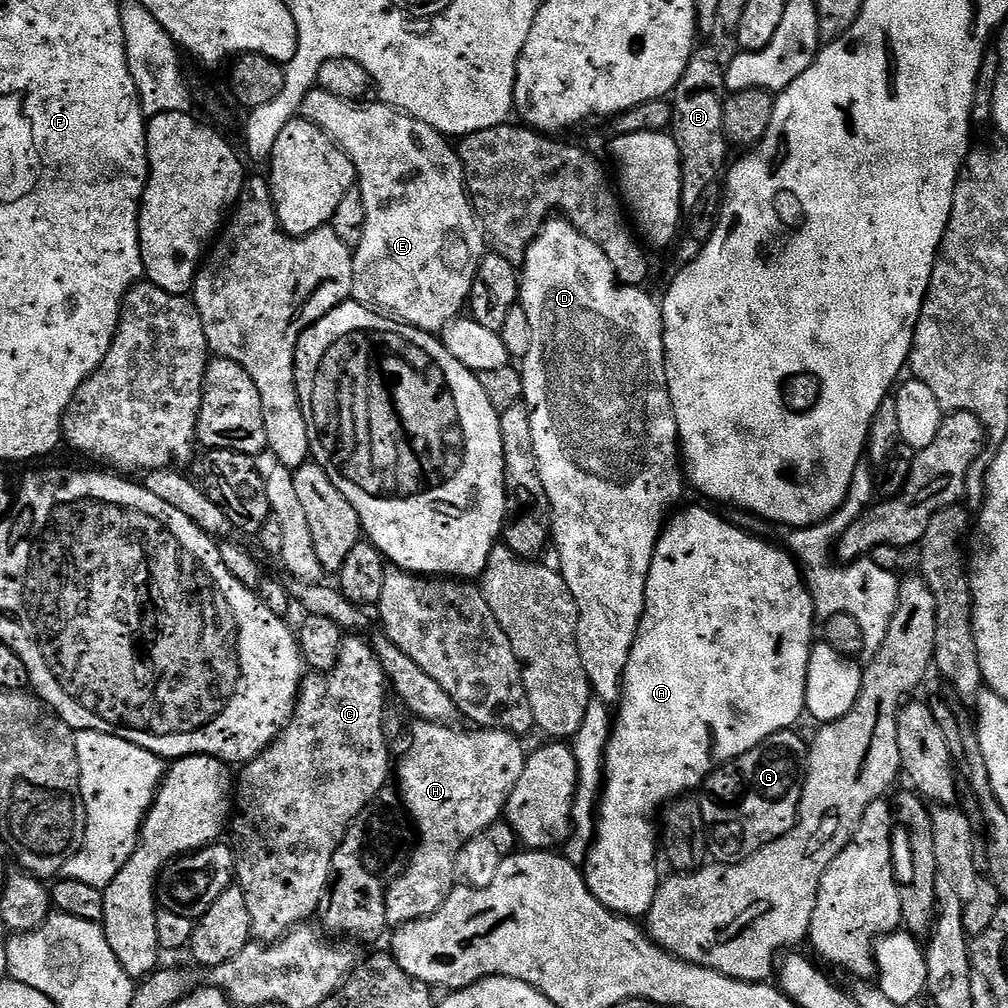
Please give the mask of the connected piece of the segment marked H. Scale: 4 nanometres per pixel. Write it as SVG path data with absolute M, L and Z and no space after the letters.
M416 722L412 728L412 745L408 748L408 753L400 760L400 788L398 787L398 795L407 808L409 817L414 825L415 835L418 837L418 843L415 845L414 851L409 859L408 867L404 869L401 876L392 881L388 886L386 894L386 922L389 929L395 930L401 928L403 924L409 924L415 920L426 918L430 914L434 914L446 902L446 898L452 893L454 881L457 879L456 859L458 858L458 850L462 850L462 846L466 846L466 842L470 842L470 838L474 838L474 834L478 834L482 830L486 830L491 824L497 823L504 815L504 807L510 798L510 794L514 790L514 786L518 782L518 778L522 778L522 770L524 769L524 761L526 759L526 748L523 748L521 737L503 732L497 728L477 727L476 732L463 732L463 727L449 726L447 724L431 724L429 722Z

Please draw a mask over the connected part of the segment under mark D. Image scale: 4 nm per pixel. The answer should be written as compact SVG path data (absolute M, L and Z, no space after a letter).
M563 218L547 220L542 226L542 230L536 235L536 241L528 248L520 276L518 304L526 310L526 318L530 318L532 331L530 354L526 354L526 358L522 361L523 403L528 405L530 412L530 430L534 434L534 454L538 462L538 474L542 478L542 486L546 486L546 498L552 507L550 540L554 548L556 544L556 552L560 555L558 571L564 577L570 594L574 594L574 602L580 611L576 637L578 654L582 654L582 666L588 675L595 699L599 703L601 700L604 704L612 705L619 701L620 694L624 691L624 671L626 662L630 658L630 650L634 646L634 638L638 635L640 620L644 616L646 582L656 544L666 527L670 513L677 507L675 504L679 502L684 488L686 489L686 472L682 467L682 445L666 378L664 314L657 297L655 300L650 293L644 291L648 290L640 286L620 283L614 266L610 266L610 258L606 258L606 254L602 254L598 245L590 242L590 238L586 238L569 220Z

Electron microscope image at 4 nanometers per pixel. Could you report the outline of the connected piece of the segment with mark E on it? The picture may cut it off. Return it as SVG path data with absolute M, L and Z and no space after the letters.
M317 86L300 107L300 116L321 128L352 159L362 202L366 202L366 230L352 258L351 299L387 320L440 334L469 303L478 266L486 255L484 230L464 184L460 153L448 145L449 137L389 104L372 103L347 104Z

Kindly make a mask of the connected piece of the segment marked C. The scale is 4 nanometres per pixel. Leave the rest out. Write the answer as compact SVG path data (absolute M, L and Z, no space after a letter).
M348 634L341 639L340 642L340 657L338 658L338 662L332 667L329 672L323 674L308 674L305 675L304 679L300 682L300 693L296 696L296 705L294 706L294 710L292 711L292 716L288 719L288 725L283 728L282 731L278 733L276 736L276 741L273 742L272 745L269 746L268 749L264 752L260 752L254 757L254 759L249 760L247 764L243 765L239 769L238 779L234 784L234 815L230 820L230 836L232 832L232 840L231 843L234 845L234 851L236 853L236 874L234 877L235 883L242 890L242 894L246 894L246 907L250 909L250 926L252 927L253 937L257 941L260 942L278 942L282 937L288 935L289 932L292 931L293 928L303 925L305 922L311 921L308 920L317 915L320 911L320 903L322 902L322 898L324 897L324 891L326 890L326 886L328 885L328 875L330 874L330 870L332 869L332 859L334 858L334 854L338 850L338 846L344 840L344 835L347 834L348 828L354 821L358 819L358 817L362 814L362 810L366 810L366 806L368 803L377 796L382 791L385 791L386 785L384 784L388 780L388 736L384 733L384 695L389 695L390 688L386 683L386 677L384 671L382 670L382 666L378 662L376 658L376 652L373 650L371 643L367 639L363 640L363 635L360 634Z

